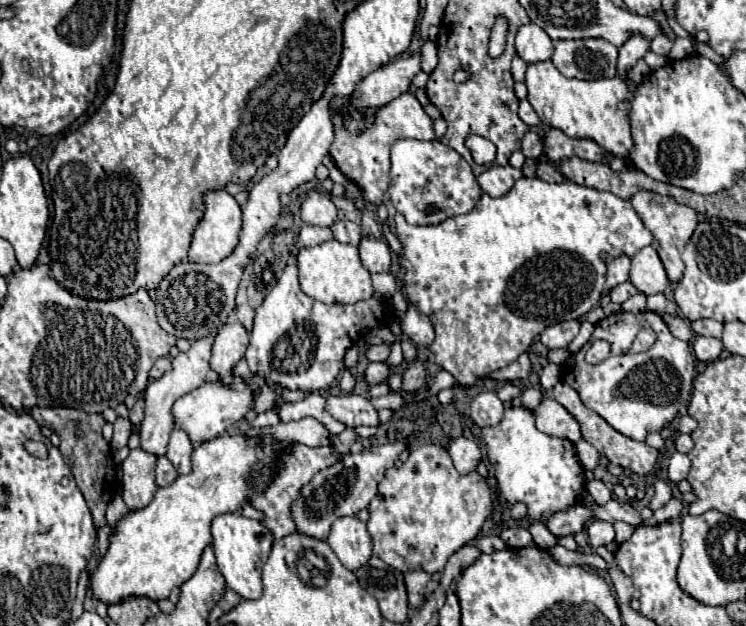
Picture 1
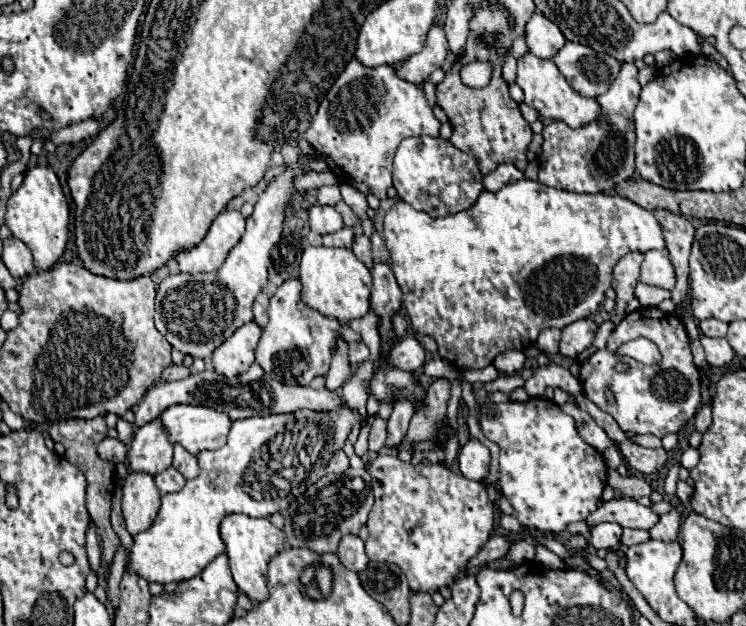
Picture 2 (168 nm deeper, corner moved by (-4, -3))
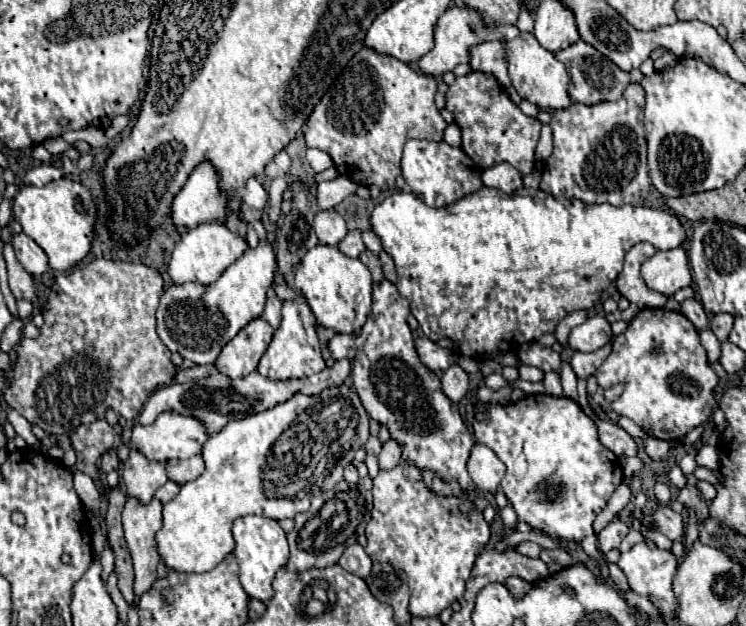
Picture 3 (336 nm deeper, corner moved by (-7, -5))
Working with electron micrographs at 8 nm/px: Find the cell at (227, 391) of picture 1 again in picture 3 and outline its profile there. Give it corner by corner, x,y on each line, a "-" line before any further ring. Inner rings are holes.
166,411
162,415
158,415
158,419
152,425
136,425
132,431
132,439
130,445
140,449
148,459
152,461
168,461
168,459
188,459
194,455
202,453
204,443
208,441
208,431
206,425
194,417
186,417
186,415
178,415
172,411

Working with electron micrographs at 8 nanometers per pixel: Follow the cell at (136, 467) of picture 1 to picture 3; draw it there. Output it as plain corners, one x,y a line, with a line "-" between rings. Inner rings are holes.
126,497
126,505
122,511
122,525
124,525
124,537
126,543
130,547
132,553
132,561
134,561
134,593
140,597
142,593
146,593
154,583
156,583
156,567
158,567
158,553
156,553
156,541
154,535
160,531
162,527
162,501
160,499
152,499
150,503
142,503
140,499
134,497

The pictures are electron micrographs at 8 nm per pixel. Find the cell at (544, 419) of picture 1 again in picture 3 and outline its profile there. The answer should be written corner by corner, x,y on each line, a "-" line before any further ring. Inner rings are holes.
586,407
586,409
582,409
582,411
594,421
600,443
602,443
606,449
614,451
614,455
616,455
618,459
622,459
622,457
634,457
634,455
636,455
638,445
636,445
636,441
634,441
624,429
620,429
620,427
618,427
616,423
612,423
612,421
600,419
590,407

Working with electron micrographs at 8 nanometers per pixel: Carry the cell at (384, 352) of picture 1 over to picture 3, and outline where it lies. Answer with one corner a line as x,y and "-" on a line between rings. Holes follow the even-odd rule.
336,335
336,337
332,337
328,347
330,347
334,359
354,359
354,355
358,351
352,335

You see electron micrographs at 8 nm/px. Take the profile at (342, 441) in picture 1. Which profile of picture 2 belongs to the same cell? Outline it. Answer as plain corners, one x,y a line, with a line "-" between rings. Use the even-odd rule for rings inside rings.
343,451
335,453
335,457
331,457
331,461
327,465
327,471
331,471
331,473
345,473
347,469
349,469
349,457

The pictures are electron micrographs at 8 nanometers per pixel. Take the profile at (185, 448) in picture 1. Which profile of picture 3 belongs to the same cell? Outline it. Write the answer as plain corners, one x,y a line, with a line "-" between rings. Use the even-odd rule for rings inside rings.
200,455
190,457
190,459
170,459
170,461
166,461
166,471
172,481
184,485
184,483
194,481
202,475
204,461

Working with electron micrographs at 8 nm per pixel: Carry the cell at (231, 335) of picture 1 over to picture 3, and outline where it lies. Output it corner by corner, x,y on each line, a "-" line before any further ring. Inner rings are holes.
264,319
250,321
234,339
230,339
216,359
216,369
232,379
246,377
256,371
256,365
266,351
274,329

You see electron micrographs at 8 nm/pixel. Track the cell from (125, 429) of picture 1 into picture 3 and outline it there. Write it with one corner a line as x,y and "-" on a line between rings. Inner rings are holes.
110,449
110,451
106,451
106,453
102,455
100,469
102,469
104,473
108,473
108,471
112,471
112,469
120,469
120,459
118,459
118,455
116,455
114,449

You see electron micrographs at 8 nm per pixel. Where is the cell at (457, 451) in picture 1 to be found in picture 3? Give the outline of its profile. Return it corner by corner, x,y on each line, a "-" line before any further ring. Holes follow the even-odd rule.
480,443
474,445
468,459
468,473
480,491
494,493
504,479
504,471
504,463
494,455
492,449

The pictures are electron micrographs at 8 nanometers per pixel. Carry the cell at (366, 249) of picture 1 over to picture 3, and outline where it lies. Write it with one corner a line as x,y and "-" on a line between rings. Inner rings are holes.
382,279
374,285
370,321
356,337
358,353
352,361
354,391
362,399
368,415
386,425
390,437
398,441
402,459
414,461
416,467
436,471
436,477
446,477
448,481
458,479
464,491
472,491
474,483
466,471
466,461
474,445
472,435
466,431
458,405
442,393
436,373
420,363
406,323
408,315
410,305
392,281

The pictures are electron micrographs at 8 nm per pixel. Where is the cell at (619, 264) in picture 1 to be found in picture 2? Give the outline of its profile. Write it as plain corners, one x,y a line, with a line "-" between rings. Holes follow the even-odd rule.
631,251
625,257
619,259
619,263
613,269
613,289
617,293
617,305
613,315
617,319
611,319
613,323
619,323
623,317
623,309
627,305
627,301
631,301
635,297
635,285
639,283
639,265
643,261
643,253
641,251

